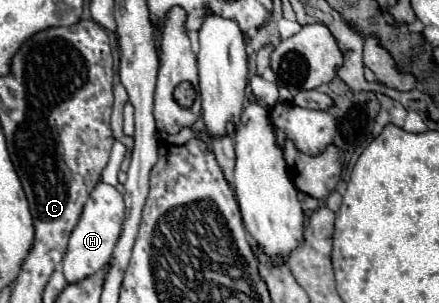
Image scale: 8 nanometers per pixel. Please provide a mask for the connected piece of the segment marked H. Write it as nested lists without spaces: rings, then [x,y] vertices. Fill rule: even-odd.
[[[98,182],[80,214],[80,220],[76,228],[70,234],[68,240],[68,250],[62,258],[62,272],[68,282],[80,282],[92,274],[96,274],[100,268],[104,268],[114,252],[114,244],[118,242],[120,230],[122,230],[122,220],[124,220],[124,198],[122,194],[104,182]]]

